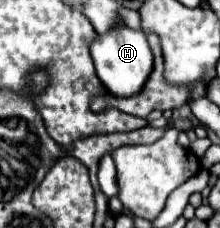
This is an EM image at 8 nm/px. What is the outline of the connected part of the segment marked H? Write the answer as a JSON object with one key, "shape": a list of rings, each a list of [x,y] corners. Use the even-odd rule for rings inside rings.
{"shape":[[[128,26],[114,28],[114,32],[98,34],[98,38],[90,46],[92,60],[96,66],[96,74],[106,84],[108,92],[120,98],[130,98],[142,92],[144,84],[148,82],[152,70],[154,70],[154,56],[148,46],[146,34],[142,30],[132,30]]]}

